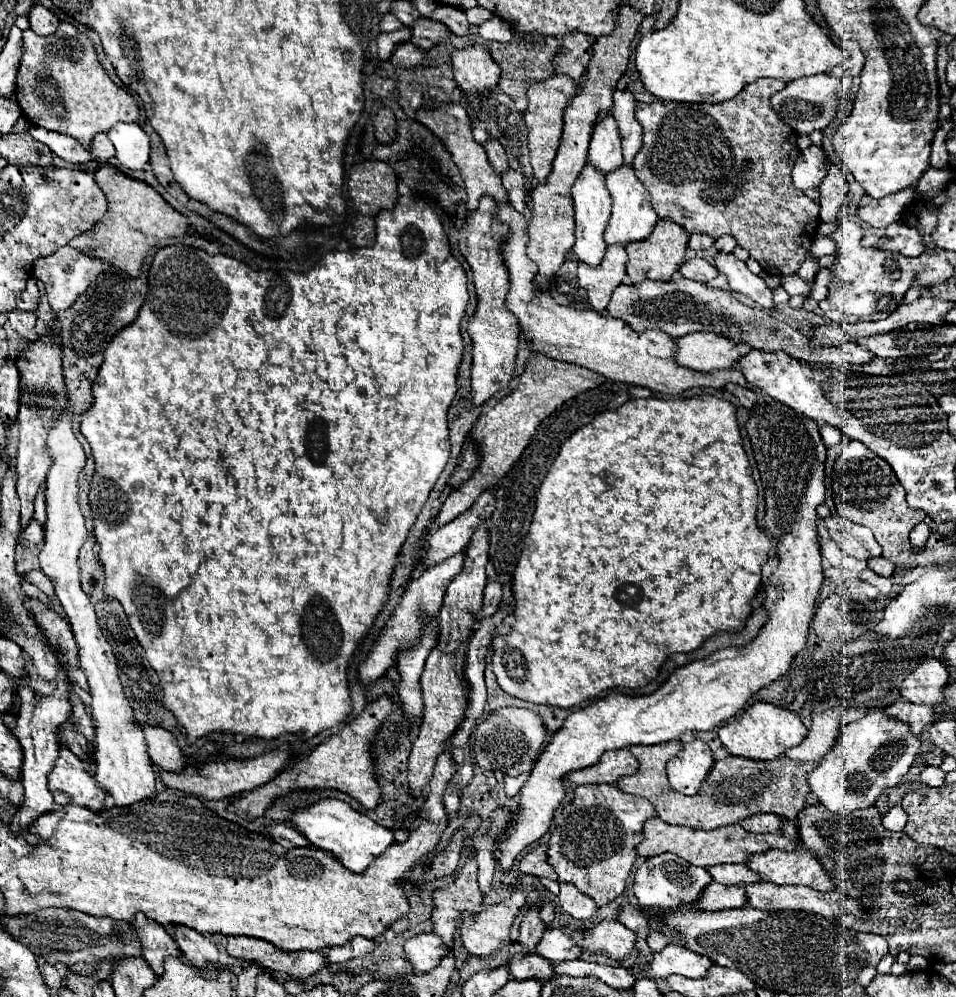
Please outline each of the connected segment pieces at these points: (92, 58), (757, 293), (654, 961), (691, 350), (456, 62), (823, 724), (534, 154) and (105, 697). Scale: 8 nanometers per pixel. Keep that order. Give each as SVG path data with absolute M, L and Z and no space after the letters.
M62 21L54 35L40 37L32 29L24 31L24 55L18 69L18 83L16 83L16 101L26 115L26 119L38 127L58 131L78 139L82 145L90 145L90 139L100 133L108 131L112 125L120 121L136 121L140 115L140 107L136 97L114 83L114 79L106 73L102 63L98 61L96 49L92 39L88 39L76 25Z
M718 253L714 265L720 273L726 275L730 289L734 293L750 297L760 307L770 307L772 289L764 283L764 279L760 275L754 275L744 261L736 259L732 253Z
M669 944L664 951L652 953L649 963L642 971L642 977L666 979L668 975L678 973L684 977L698 979L708 971L710 965L712 961L708 957L702 957L690 949L681 949L678 945Z
M690 333L676 341L678 349L674 353L674 361L692 371L718 371L730 369L734 363L750 353L750 347L744 343L734 343L716 333Z
M476 43L466 49L456 49L452 53L452 67L454 67L454 81L458 87L468 93L472 105L476 107L478 91L480 89L494 89L500 77L500 67L492 59L490 51Z
M834 709L814 715L806 739L800 745L788 749L784 757L790 757L792 761L814 761L814 763L820 761L832 749L842 723L844 723L844 711Z
M554 75L546 81L540 81L528 89L528 109L524 111L524 123L528 127L528 147L530 147L530 163L534 169L534 177L538 183L546 183L552 163L560 145L560 135L562 135L562 113L568 107L570 99L578 91L578 85L566 75Z
M70 407L64 409L64 413L58 417L46 443L48 443L48 453L54 459L54 463L46 477L48 521L46 521L44 547L38 555L40 567L56 585L56 595L62 603L62 609L76 637L78 667L86 673L86 679L88 679L88 687L92 695L90 711L92 711L92 721L96 727L96 753L94 753L96 775L94 779L104 791L110 793L116 807L128 807L128 805L134 805L154 795L156 777L154 777L150 755L146 753L146 741L144 741L142 727L134 717L130 701L126 701L112 647L96 623L96 613L94 613L94 607L88 595L80 589L80 579L78 579L80 569L78 569L76 557L78 557L78 549L82 547L86 539L86 527L84 527L82 513L78 513L76 495L78 495L78 475L86 465L86 455L74 435Z

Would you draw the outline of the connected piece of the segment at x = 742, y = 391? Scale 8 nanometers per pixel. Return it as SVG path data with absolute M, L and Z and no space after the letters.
M734 383L726 385L724 389L730 391L730 393L734 393L740 399L740 405L746 407L746 409L750 409L756 403L756 393L752 389L746 389L746 387L740 387L740 385L734 385Z

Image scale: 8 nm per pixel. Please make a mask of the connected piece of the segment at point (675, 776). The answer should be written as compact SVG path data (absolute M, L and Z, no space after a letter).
M694 739L682 743L680 753L666 763L670 787L678 793L694 795L700 789L700 783L706 779L712 761L712 753L704 741Z

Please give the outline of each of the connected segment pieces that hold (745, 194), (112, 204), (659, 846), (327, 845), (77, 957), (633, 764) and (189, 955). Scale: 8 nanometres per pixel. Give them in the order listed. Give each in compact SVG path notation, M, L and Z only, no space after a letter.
M758 79L746 85L736 97L722 103L678 103L654 101L636 111L642 121L644 141L634 157L634 171L646 185L652 207L658 217L670 217L688 233L706 233L714 239L732 235L742 249L770 275L792 275L800 263L810 255L810 245L816 239L820 223L820 205L808 199L792 185L792 167L800 153L796 139L798 133L790 129L770 107L770 97L786 87L778 79Z
M114 165L98 167L94 171L94 177L108 199L108 211L100 219L100 223L94 225L94 229L70 239L68 245L84 255L110 261L114 267L126 271L130 277L138 277L146 253L156 247L160 239L182 237L190 229L188 217L178 213L154 187L130 175L124 175Z
M652 817L644 823L644 839L636 847L638 857L652 857L660 853L678 853L682 859L686 859L692 865L700 867L712 867L718 863L746 863L746 857L752 853L762 853L768 849L794 849L794 841L778 835L778 833L750 833L742 829L742 825L724 825L712 831L702 831L702 829L690 829L690 827L674 827L668 823L662 823L658 817Z
M326 797L320 801L312 801L290 811L290 823L298 829L314 847L334 853L350 871L362 873L386 847L394 843L394 835L390 829L374 823L370 817L352 809L346 801Z
M40 909L28 915L16 915L16 917L2 917L4 929L28 949L32 949L36 955L44 957L48 963L56 965L58 961L64 963L68 969L90 975L92 969L100 959L116 959L122 955L140 955L142 945L136 937L136 931L126 921L114 921L110 917L92 917L82 911L72 909Z
M616 749L616 751L606 751L596 765L568 773L566 779L574 785L614 783L618 777L632 775L636 769L638 769L638 761L630 757L626 749Z
M170 927L168 933L174 937L178 949L182 951L182 957L194 965L194 967L204 967L208 961L214 965L214 967L220 967L220 961L218 961L218 949L214 947L214 943L210 941L210 937L204 937L204 935L198 935L194 929L190 927Z

